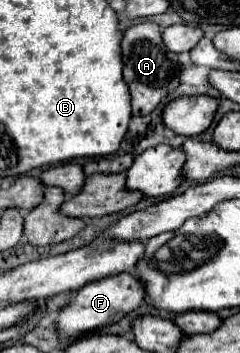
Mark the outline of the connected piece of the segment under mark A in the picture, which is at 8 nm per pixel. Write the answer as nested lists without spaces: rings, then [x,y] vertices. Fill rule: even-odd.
[[[139,23],[133,25],[125,31],[123,35],[123,77],[131,89],[131,105],[133,105],[133,115],[147,115],[151,113],[167,95],[169,91],[179,87],[179,73],[181,73],[181,63],[177,53],[169,51],[161,39],[163,29],[157,23]]]

